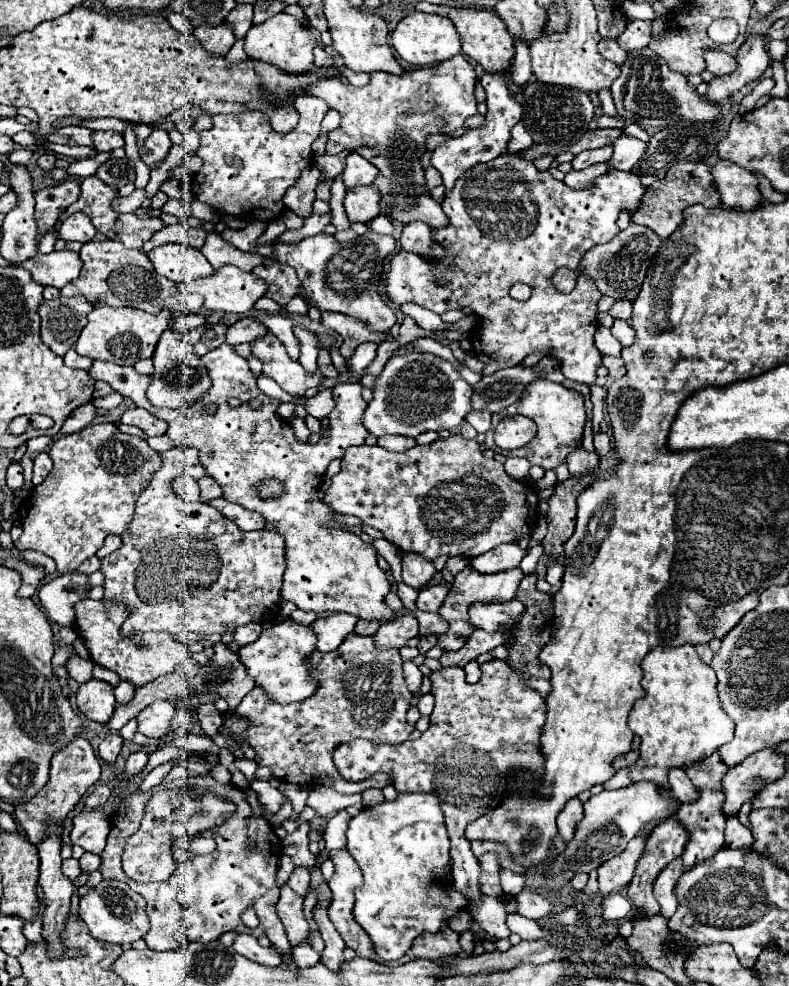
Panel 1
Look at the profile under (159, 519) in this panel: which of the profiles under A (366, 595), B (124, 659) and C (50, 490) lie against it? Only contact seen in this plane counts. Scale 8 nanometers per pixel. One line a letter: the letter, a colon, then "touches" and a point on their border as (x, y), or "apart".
A: touches (284, 557)
B: touches (127, 617)
C: touches (140, 493)

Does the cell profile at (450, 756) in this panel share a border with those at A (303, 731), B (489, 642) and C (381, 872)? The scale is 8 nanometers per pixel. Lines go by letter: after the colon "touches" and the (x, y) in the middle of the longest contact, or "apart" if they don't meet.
A: touches (371, 774)
B: touches (453, 665)
C: touches (444, 820)

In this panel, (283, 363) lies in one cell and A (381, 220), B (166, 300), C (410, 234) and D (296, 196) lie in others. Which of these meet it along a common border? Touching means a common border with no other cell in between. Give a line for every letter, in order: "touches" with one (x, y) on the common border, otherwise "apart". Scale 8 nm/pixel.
A: apart
B: apart
C: apart
D: apart

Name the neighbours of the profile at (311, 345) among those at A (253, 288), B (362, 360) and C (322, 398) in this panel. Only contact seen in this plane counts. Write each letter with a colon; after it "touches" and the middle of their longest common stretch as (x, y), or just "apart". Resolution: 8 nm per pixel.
A: apart
B: apart
C: apart

